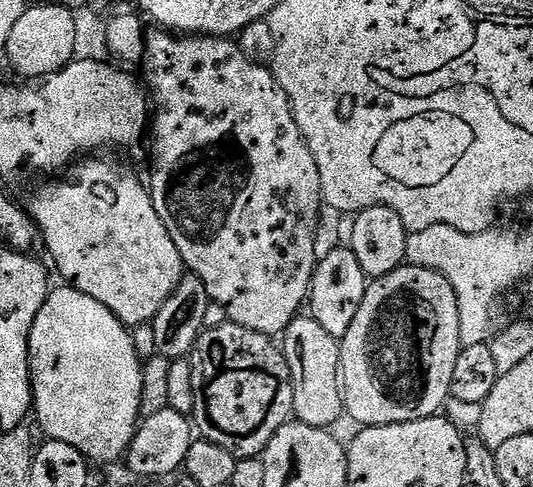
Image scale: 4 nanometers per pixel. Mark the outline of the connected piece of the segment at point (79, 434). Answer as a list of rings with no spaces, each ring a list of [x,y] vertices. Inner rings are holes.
[[[61,284],[61,289],[53,288],[49,292],[47,299],[42,303],[42,311],[34,319],[34,327],[30,331],[28,340],[28,358],[32,368],[32,399],[34,402],[34,417],[40,420],[40,429],[45,434],[45,438],[53,441],[68,441],[72,445],[77,445],[81,453],[88,458],[89,462],[96,461],[116,461],[125,456],[134,439],[137,428],[142,420],[140,404],[143,401],[143,362],[140,359],[131,330],[117,318],[115,312],[106,305],[83,292],[81,289],[73,287],[71,284]]]

